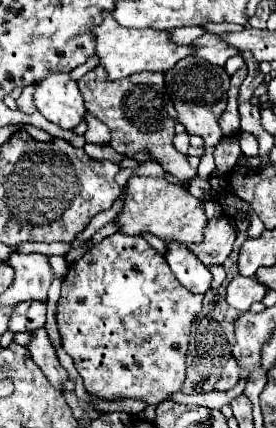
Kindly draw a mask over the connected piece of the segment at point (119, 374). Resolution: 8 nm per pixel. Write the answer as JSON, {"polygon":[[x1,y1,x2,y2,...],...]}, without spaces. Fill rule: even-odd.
{"polygon":[[109,235,93,245,77,263,69,265,57,303,57,325,63,349,71,355,89,393,109,401,143,399,149,405,157,405,179,391,185,381,185,353,191,325,201,311,201,301,203,295,189,293,189,289,173,277,173,271,165,265,165,257,141,235]]}

